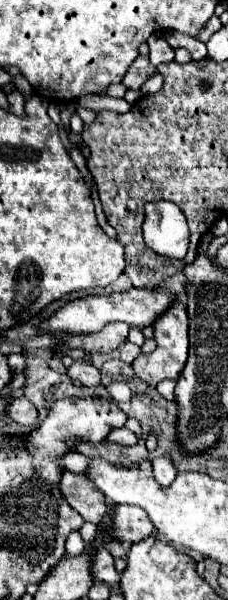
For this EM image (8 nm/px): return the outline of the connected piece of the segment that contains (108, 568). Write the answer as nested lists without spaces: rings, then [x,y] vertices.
[[[97,548],[93,556],[93,576],[107,584],[119,584],[119,572],[115,570],[115,558],[105,548]]]

